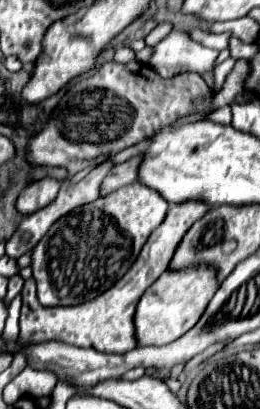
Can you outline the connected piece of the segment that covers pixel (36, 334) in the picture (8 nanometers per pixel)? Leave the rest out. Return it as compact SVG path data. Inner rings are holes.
M183 202L169 206L167 218L157 226L155 232L151 232L149 240L145 242L139 258L131 266L131 270L111 286L111 290L105 290L99 294L99 298L93 298L91 302L83 302L79 306L57 306L57 308L45 308L39 304L35 294L35 280L25 280L23 286L23 308L21 308L21 334L19 344L27 346L27 342L47 342L47 340L63 340L67 344L79 346L79 348L95 348L97 352L105 354L123 354L137 346L135 340L135 326L133 326L133 314L135 306L141 298L141 294L167 270L171 256L181 242L183 234L189 230L193 222L197 222L205 212L209 210L203 202Z

